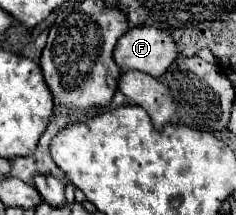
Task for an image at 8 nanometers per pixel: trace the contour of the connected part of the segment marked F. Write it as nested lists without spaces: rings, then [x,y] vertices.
[[[150,26],[130,28],[114,50],[114,60],[122,72],[140,70],[154,74],[154,78],[160,78],[176,56],[178,50],[174,48],[172,36]]]

